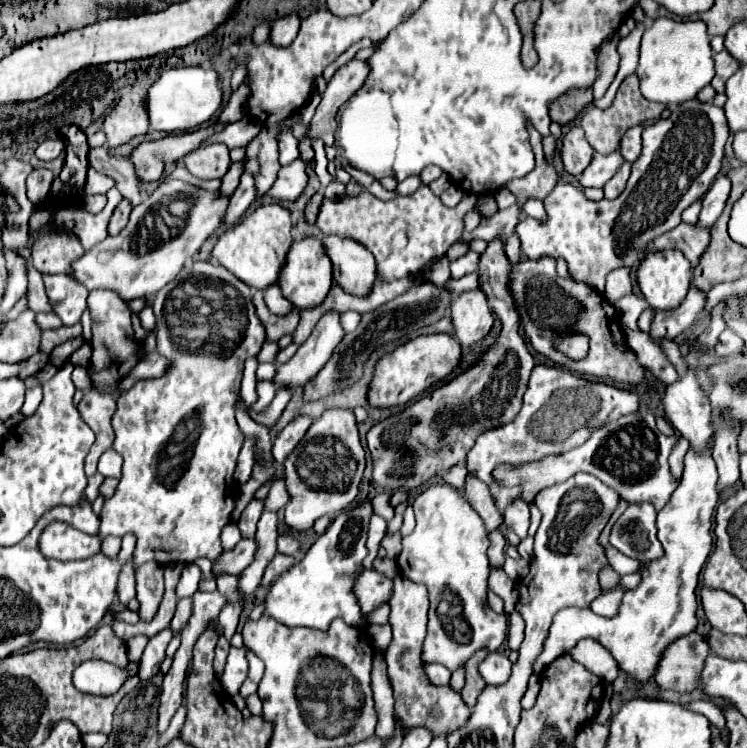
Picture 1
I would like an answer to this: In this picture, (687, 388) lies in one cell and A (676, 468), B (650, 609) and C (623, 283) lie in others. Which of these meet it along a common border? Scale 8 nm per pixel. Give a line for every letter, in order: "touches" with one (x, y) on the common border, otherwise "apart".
A: touches (685, 439)
B: touches (698, 451)
C: apart

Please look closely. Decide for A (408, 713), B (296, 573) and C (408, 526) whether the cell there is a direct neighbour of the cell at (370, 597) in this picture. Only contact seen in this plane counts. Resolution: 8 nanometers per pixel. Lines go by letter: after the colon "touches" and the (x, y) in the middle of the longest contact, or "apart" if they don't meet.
A: touches (392, 591)
B: touches (357, 598)
C: apart

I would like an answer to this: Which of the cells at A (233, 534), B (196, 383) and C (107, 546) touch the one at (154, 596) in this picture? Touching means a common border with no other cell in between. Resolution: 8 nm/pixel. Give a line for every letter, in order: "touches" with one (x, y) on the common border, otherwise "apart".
A: apart
B: touches (149, 561)
C: apart

